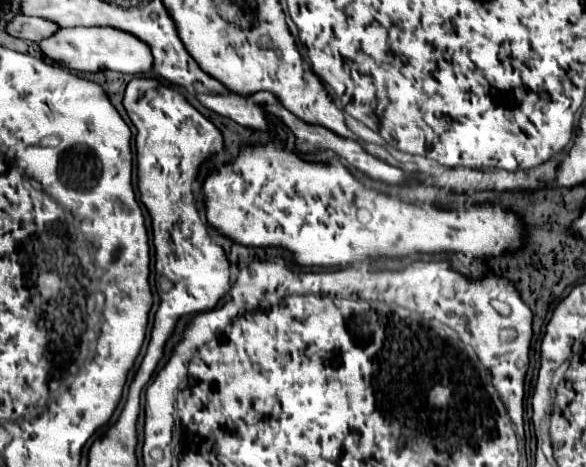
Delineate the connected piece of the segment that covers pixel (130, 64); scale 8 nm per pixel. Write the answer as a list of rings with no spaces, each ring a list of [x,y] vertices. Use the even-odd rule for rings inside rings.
[[[74,26],[58,30],[54,36],[40,42],[40,48],[46,56],[60,62],[70,70],[116,70],[122,74],[144,74],[152,70],[152,52],[140,38],[112,26]]]

